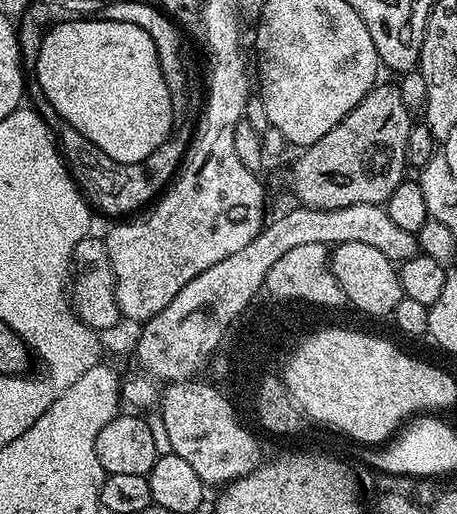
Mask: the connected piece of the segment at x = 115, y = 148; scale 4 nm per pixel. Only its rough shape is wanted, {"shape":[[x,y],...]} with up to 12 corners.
{"shape":[[131,19],[48,29],[40,96],[114,162],[172,133],[150,34]]}

